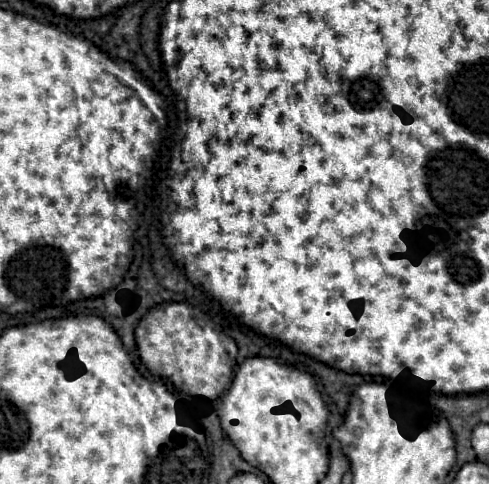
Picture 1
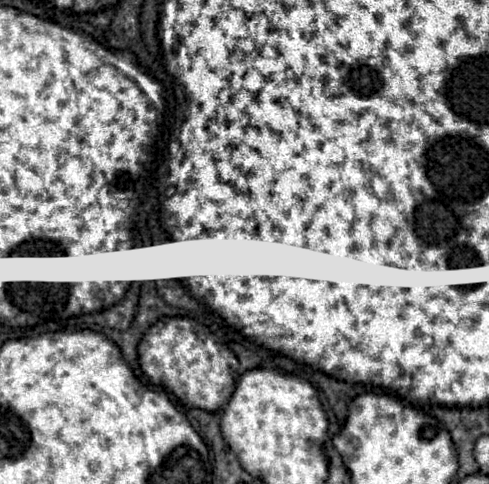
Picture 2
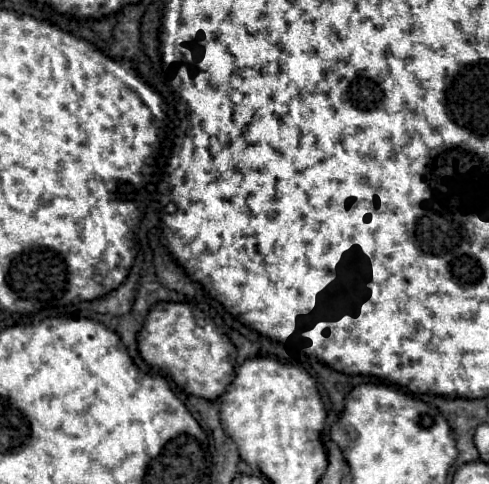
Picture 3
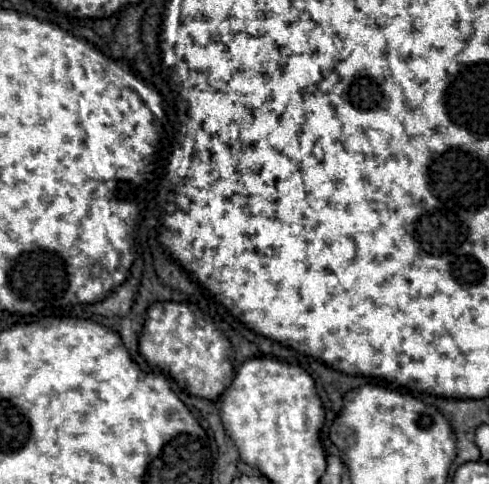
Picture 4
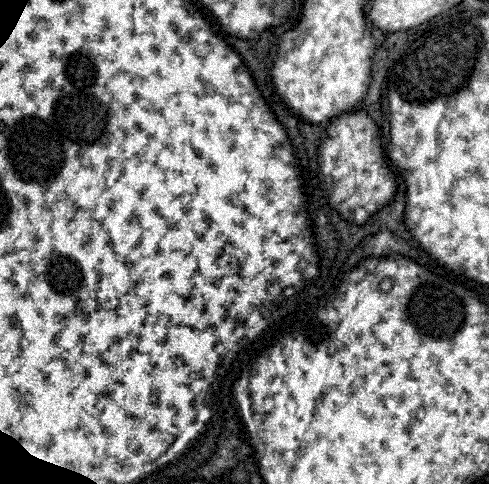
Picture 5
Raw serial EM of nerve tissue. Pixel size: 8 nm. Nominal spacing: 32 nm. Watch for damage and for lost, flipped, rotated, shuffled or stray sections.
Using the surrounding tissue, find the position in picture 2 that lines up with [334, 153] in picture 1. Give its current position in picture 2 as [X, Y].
[333, 136]

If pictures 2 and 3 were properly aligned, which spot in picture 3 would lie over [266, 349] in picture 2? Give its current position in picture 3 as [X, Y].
[265, 337]

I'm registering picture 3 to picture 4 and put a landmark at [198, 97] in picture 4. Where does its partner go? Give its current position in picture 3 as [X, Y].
[198, 97]

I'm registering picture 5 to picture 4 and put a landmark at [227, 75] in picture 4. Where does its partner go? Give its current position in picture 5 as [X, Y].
[166, 368]

